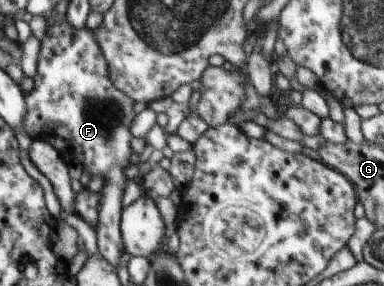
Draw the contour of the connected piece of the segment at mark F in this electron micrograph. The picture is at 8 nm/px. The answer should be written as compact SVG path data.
M66 16L54 24L47 24L46 35L40 40L40 56L33 81L32 92L24 94L24 132L33 141L50 144L67 164L79 160L84 173L92 178L103 178L95 228L97 246L100 254L117 269L120 256L125 252L120 228L122 199L128 181L124 169L132 165L130 156L134 151L130 126L136 118L136 102L112 84L110 68L94 38L94 30L86 26L72 28Z

